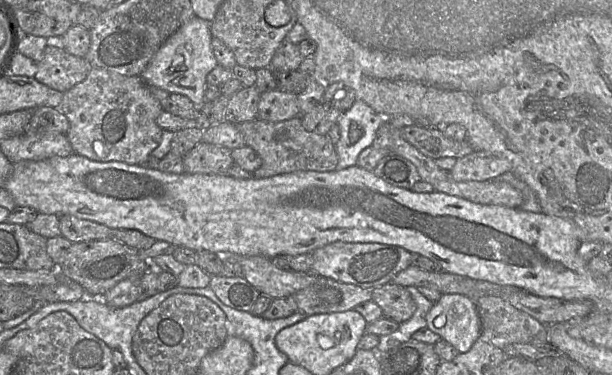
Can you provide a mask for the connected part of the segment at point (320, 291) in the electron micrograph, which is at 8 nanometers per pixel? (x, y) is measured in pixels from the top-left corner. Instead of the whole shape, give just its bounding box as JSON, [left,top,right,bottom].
[284,277,373,316]

